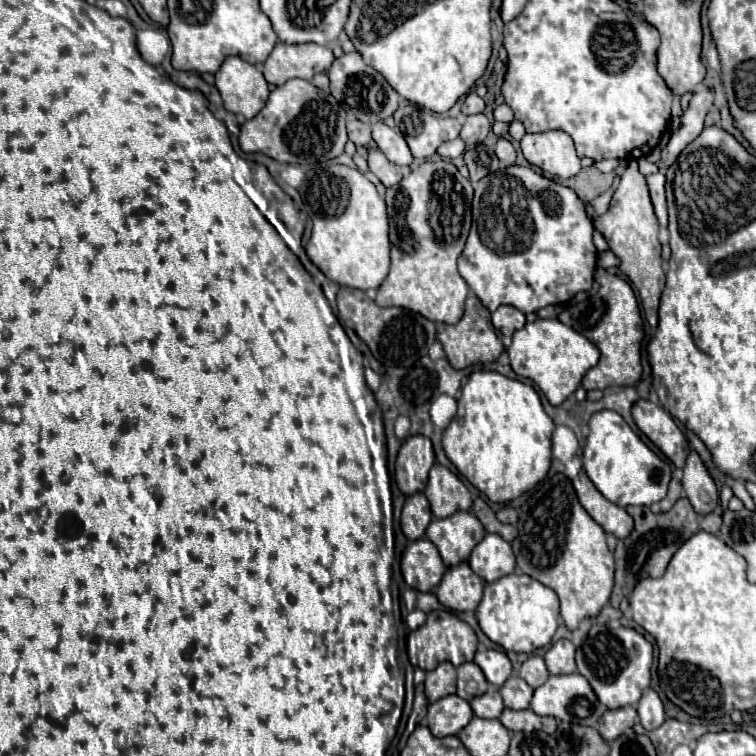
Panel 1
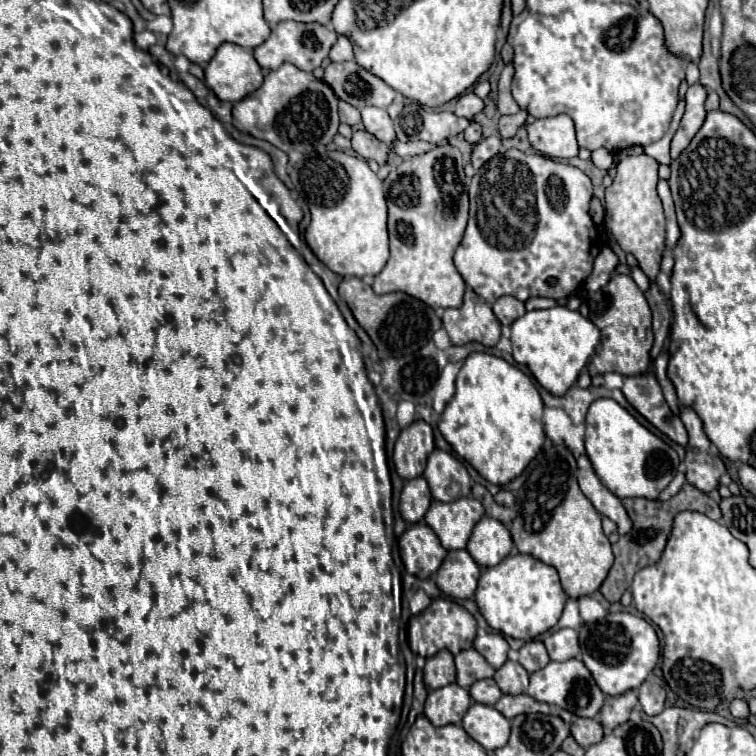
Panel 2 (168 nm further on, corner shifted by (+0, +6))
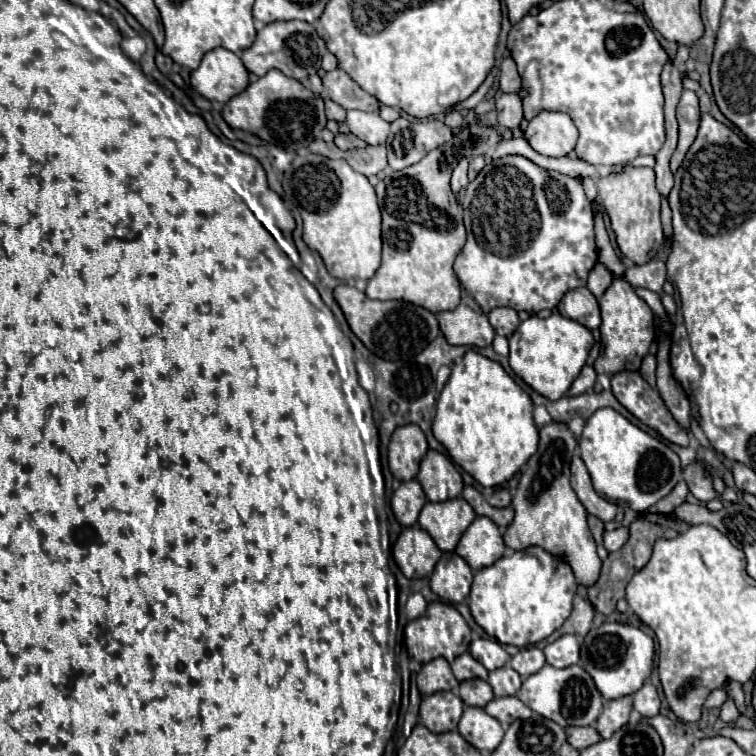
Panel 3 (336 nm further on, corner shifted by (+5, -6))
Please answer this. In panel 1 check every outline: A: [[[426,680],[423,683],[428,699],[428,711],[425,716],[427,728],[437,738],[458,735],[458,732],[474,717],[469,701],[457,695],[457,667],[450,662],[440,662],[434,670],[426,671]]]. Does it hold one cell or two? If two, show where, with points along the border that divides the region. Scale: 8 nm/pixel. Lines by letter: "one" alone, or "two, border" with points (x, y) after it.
A: two, border (456, 693), (449, 693), (429, 703)

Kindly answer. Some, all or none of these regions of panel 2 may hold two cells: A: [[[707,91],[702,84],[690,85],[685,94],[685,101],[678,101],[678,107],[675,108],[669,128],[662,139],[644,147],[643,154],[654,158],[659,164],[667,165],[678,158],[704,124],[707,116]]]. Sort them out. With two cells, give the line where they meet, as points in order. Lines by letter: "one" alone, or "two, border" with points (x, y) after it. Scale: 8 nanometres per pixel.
A: two, border (685, 101), (684, 111), (669, 144), (669, 154), (673, 158)

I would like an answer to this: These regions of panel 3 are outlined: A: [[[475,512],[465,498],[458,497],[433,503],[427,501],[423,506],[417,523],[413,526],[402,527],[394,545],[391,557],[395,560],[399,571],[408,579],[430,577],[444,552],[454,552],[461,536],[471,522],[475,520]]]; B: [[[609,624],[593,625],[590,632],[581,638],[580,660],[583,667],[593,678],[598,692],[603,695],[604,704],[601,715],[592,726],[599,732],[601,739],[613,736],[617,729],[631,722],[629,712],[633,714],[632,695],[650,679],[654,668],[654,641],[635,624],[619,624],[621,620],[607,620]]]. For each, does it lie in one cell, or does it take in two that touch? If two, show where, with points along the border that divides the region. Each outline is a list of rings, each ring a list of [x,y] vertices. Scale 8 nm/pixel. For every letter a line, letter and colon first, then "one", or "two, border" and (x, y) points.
A: two, border (417, 525), (420, 525), (429, 534), (434, 543), (443, 552)
B: two, border (631, 695), (617, 697), (604, 699)

